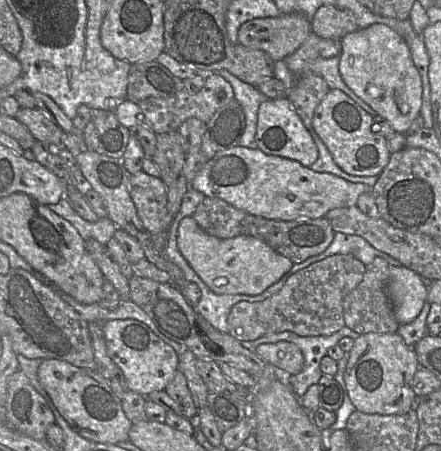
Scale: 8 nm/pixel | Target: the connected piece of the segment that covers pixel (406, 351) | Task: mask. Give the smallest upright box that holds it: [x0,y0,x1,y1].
[344,333,420,415]

